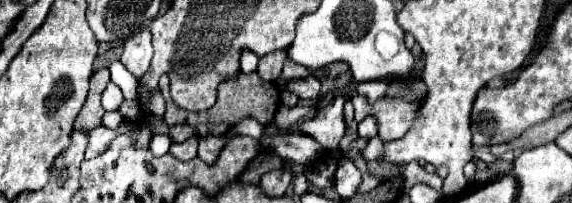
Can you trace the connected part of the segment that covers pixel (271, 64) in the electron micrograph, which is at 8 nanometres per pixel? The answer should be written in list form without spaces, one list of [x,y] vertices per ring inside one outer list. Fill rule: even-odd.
[[[276,50],[276,52],[266,54],[264,58],[260,58],[260,64],[258,64],[258,74],[260,74],[264,80],[278,82],[280,74],[282,74],[284,60],[286,60],[286,52],[284,52],[284,50]]]

